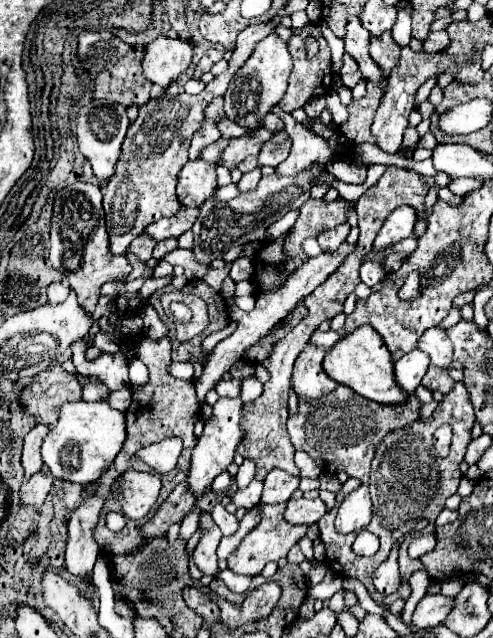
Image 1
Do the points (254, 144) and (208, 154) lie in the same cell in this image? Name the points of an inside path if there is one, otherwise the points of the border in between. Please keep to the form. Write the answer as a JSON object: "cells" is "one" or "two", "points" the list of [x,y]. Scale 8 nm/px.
{"cells":"two","points":[[219,165],[221,155],[223,155],[223,151],[228,147],[230,139]]}

